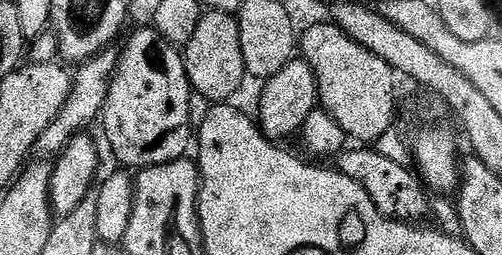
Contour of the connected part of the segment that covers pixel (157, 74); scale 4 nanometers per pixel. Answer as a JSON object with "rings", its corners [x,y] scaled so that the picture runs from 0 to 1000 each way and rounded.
{"rings":[[[305,102],[283,106],[243,192],[235,275],[219,322],[219,361],[211,412],[203,424],[199,486],[211,510],[211,545],[227,588],[227,608],[251,655],[281,663],[341,639],[365,620],[382,576],[378,490],[378,380],[382,345],[371,282],[371,235],[353,180],[337,169]]]}

